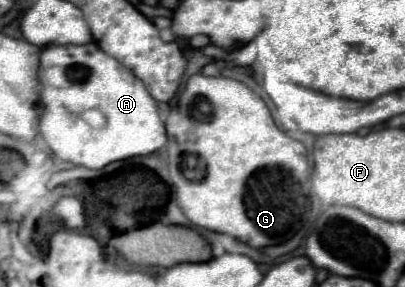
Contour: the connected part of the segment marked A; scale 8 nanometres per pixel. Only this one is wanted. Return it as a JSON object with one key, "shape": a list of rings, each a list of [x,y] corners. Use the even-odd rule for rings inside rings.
{"shape":[[[94,42],[76,46],[46,46],[40,52],[40,96],[38,106],[44,108],[44,112],[38,116],[38,134],[44,138],[44,142],[50,146],[50,150],[64,162],[86,166],[92,170],[100,170],[110,162],[132,158],[132,156],[146,156],[166,146],[166,128],[160,120],[156,100],[148,94],[146,86],[116,58],[104,54]],[[52,68],[66,68],[70,70],[68,86],[56,88],[48,78],[46,72]]]}

